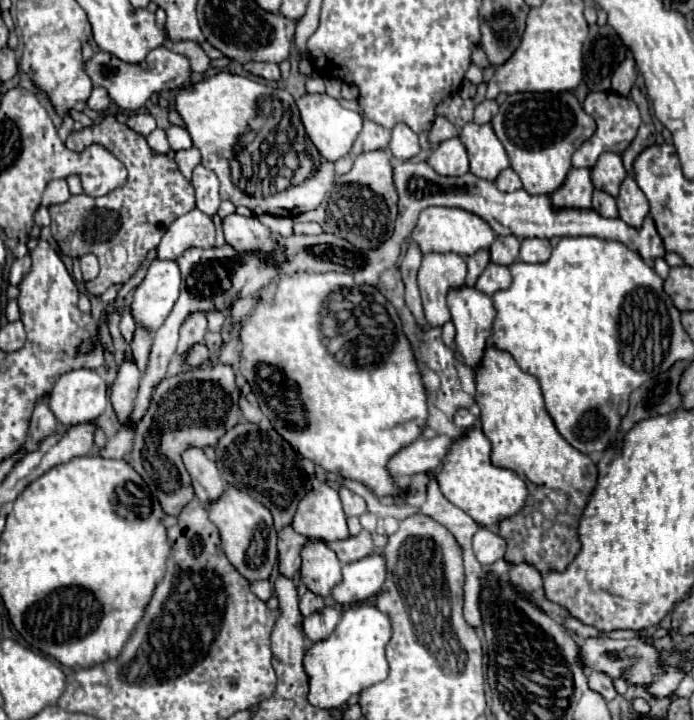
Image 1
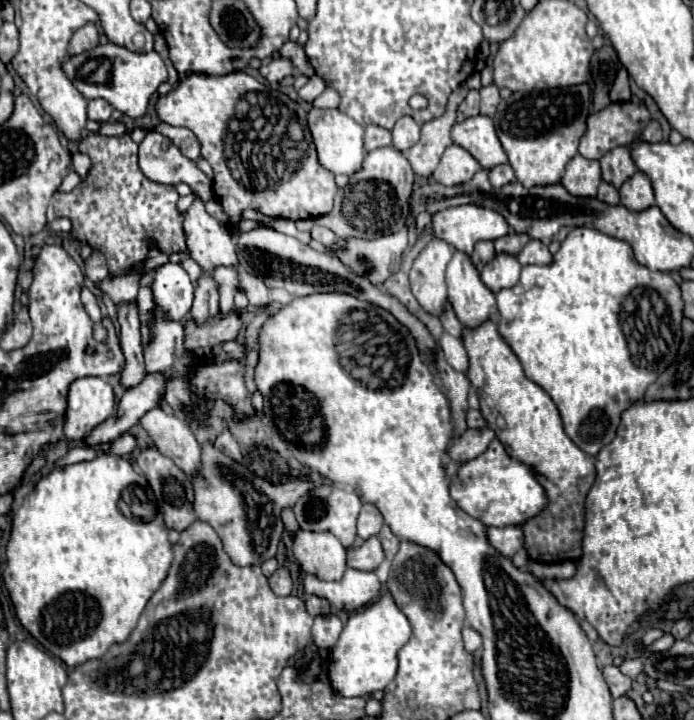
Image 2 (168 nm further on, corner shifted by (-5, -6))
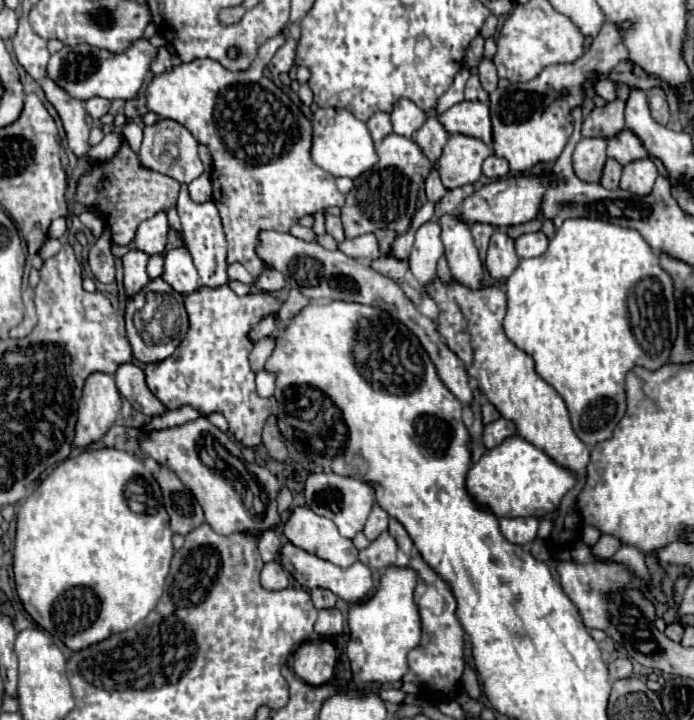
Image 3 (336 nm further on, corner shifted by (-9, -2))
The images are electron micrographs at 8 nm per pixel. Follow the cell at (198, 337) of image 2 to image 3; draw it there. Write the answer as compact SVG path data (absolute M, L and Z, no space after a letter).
M226 284L220 288L198 288L194 294L184 298L184 304L190 328L178 350L170 358L154 364L154 396L168 410L190 404L202 414L220 412L242 446L258 446L264 422L272 410L270 400L260 398L254 388L254 372L248 366L248 354L252 350L248 332L264 316L278 310L280 302L272 298L272 294L262 292L236 296Z

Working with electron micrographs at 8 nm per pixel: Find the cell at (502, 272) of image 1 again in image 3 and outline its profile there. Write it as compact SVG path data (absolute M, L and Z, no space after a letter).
M500 228L494 232L494 238L490 240L490 248L484 264L496 282L504 282L520 264L520 258L514 248L514 240L508 238Z

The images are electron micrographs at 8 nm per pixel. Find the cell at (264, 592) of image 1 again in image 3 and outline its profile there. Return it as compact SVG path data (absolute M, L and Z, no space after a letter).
M270 530L270 534L266 534L266 538L262 538L258 542L258 552L264 562L274 562L280 554L280 548L282 548L282 542L280 542L276 530Z

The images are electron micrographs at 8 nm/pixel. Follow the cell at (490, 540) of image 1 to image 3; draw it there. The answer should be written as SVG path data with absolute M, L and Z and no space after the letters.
M502 518L500 532L512 544L530 544L536 538L538 520L536 518Z

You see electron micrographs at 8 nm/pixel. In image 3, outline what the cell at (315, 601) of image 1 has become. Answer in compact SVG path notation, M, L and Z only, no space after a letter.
M316 588L310 594L312 594L312 602L314 602L314 606L318 610L322 610L322 608L334 608L334 604L336 604L336 596L330 590Z

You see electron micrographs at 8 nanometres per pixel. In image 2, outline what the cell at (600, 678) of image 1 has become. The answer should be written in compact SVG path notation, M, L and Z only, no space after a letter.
M604 666L602 672L604 672L604 680L606 680L608 688L610 688L610 694L612 694L614 698L624 696L624 694L630 690L632 680L630 680L628 676L624 676L624 674L618 670L618 666Z

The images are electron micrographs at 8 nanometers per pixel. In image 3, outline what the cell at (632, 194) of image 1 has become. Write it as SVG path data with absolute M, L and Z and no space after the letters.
M650 158L630 162L622 170L620 188L628 190L632 194L638 194L638 196L648 196L652 192L656 176L658 176L658 170L656 170L656 166L654 166L654 162Z

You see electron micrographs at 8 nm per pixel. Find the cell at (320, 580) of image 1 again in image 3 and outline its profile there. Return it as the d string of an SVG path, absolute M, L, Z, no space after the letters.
M300 506L284 524L284 536L298 548L316 554L340 568L348 568L358 560L352 540L342 538L334 522Z

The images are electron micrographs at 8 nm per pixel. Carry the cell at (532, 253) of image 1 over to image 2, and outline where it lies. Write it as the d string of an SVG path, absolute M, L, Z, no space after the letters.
M530 240L518 254L518 262L522 266L526 264L550 264L552 262L552 254L548 250L546 244L538 242L538 240Z

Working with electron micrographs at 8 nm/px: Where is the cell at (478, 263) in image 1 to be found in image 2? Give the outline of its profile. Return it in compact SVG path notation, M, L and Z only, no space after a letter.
M486 240L486 242L478 242L478 246L474 246L474 252L472 252L472 262L478 270L482 270L492 258L496 256L496 250L494 250L494 244L492 240Z

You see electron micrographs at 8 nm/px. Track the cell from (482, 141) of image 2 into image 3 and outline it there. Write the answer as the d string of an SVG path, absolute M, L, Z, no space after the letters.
M460 102L442 114L442 124L450 134L464 134L492 144L490 110L482 102Z

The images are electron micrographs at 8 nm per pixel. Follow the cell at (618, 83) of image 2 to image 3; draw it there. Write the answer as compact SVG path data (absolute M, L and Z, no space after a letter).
M600 80L596 82L596 92L604 98L604 100L614 100L618 94L618 84L614 80Z

